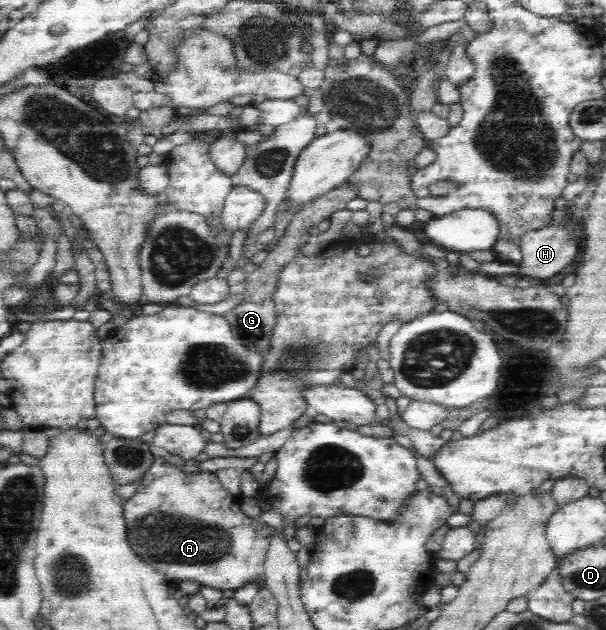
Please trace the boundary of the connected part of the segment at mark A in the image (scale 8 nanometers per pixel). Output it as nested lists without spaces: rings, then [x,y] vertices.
[[[155,457],[150,469],[141,479],[135,494],[124,505],[124,518],[130,545],[148,565],[158,569],[165,578],[175,581],[196,581],[201,586],[214,589],[238,589],[248,581],[262,578],[265,556],[272,526],[247,517],[242,509],[242,496],[226,492],[216,473],[208,471],[189,473]]]

